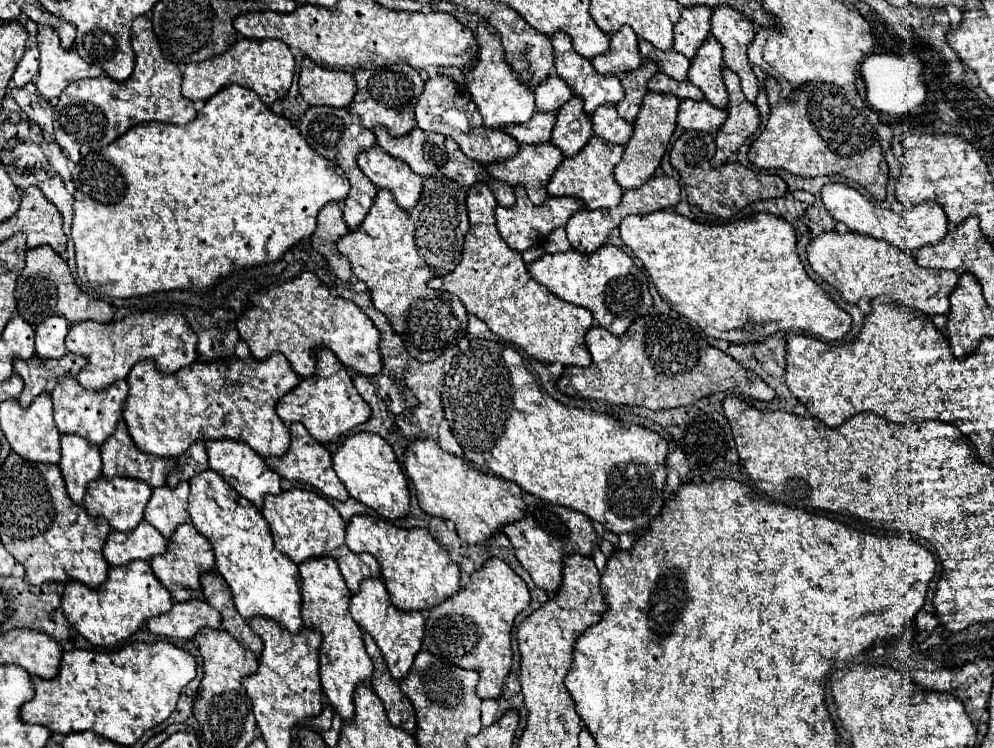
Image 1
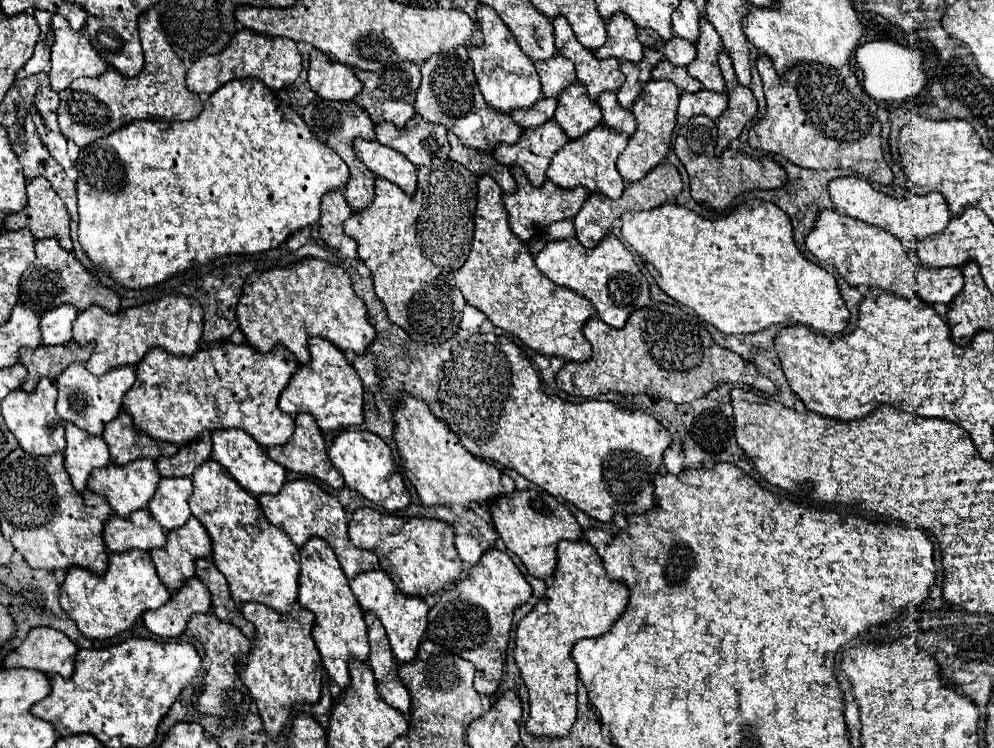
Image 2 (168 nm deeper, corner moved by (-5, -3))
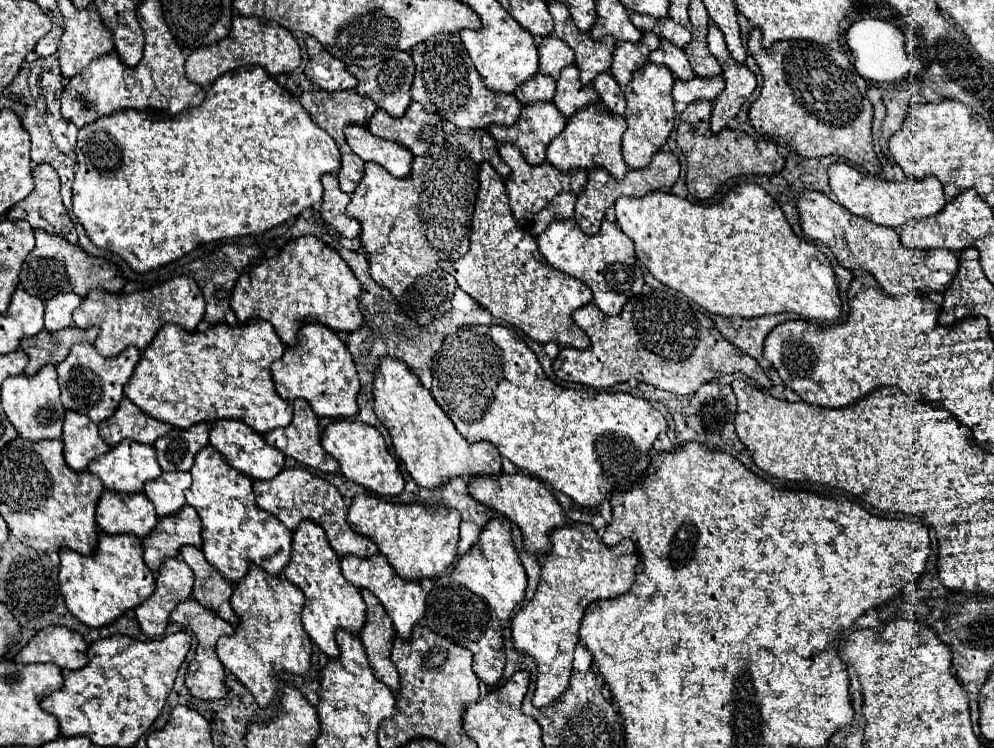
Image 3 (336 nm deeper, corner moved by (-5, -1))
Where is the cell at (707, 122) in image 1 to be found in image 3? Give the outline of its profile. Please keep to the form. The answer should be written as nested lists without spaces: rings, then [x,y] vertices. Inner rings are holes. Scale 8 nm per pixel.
[[[721,75],[717,79],[703,79],[703,77],[695,77],[691,81],[675,81],[675,87],[673,87],[673,99],[677,103],[693,103],[693,101],[699,101],[699,99],[705,99],[705,101],[715,101],[721,91],[723,91],[725,83],[721,79]]]

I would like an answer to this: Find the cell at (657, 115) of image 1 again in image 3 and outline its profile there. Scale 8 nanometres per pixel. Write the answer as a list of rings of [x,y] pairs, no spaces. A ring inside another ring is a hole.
[[[645,63],[635,71],[631,83],[625,87],[625,119],[627,131],[623,133],[623,159],[629,169],[643,169],[649,165],[651,157],[661,151],[667,143],[667,137],[675,123],[675,109],[673,109],[673,75],[667,67],[657,67],[653,63]]]

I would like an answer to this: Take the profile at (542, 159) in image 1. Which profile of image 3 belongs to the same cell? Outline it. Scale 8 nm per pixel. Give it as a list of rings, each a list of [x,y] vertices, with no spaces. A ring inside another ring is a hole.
[[[553,103],[523,107],[515,127],[489,127],[489,135],[499,143],[515,145],[529,165],[543,165],[547,145],[565,129],[567,119]]]

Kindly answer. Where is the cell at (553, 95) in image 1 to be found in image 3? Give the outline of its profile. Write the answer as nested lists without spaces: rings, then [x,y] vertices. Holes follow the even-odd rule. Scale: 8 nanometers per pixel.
[[[549,35],[539,43],[539,73],[557,79],[569,65],[573,65],[573,51],[563,45],[561,39]]]

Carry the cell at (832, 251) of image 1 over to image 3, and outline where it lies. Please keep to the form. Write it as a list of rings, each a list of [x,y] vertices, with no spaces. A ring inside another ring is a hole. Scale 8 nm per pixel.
[[[805,191],[799,195],[799,201],[797,201],[797,209],[799,209],[799,215],[801,215],[801,229],[805,233],[807,239],[811,241],[819,241],[823,245],[827,245],[837,263],[849,271],[855,271],[855,269],[861,269],[861,271],[867,271],[871,273],[877,283],[881,285],[881,289],[887,293],[887,295],[907,295],[907,293],[931,293],[931,291],[937,291],[937,293],[943,293],[949,283],[955,279],[955,271],[959,269],[959,259],[955,253],[947,251],[947,249],[935,249],[935,251],[911,251],[907,247],[903,247],[903,241],[899,237],[899,233],[895,229],[889,229],[889,227],[883,227],[883,225],[877,225],[865,217],[859,217],[859,215],[853,215],[849,213],[845,207],[841,207],[839,203],[833,203],[827,195],[819,193],[819,191]]]

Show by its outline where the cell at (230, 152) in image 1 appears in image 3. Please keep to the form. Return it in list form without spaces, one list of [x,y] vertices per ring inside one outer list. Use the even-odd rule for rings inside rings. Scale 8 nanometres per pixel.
[[[239,67],[237,71],[229,71],[221,75],[205,93],[205,101],[185,113],[179,113],[175,117],[167,115],[163,117],[161,113],[147,113],[147,111],[119,111],[111,117],[97,119],[95,123],[87,125],[85,129],[79,131],[77,145],[77,171],[75,171],[75,181],[73,181],[73,213],[79,219],[79,223],[85,227],[87,237],[91,243],[99,249],[111,251],[119,255],[135,273],[149,273],[155,269],[161,269],[183,255],[191,253],[195,247],[219,239],[233,239],[233,237],[245,237],[245,235],[261,235],[273,227],[283,225],[291,217],[299,217],[305,209],[313,207],[315,203],[321,201],[323,195],[323,185],[321,185],[321,175],[325,173],[337,173],[341,167],[341,153],[335,145],[335,141],[323,133],[307,115],[307,111],[299,105],[299,101],[285,91],[277,81],[263,69],[263,67]]]

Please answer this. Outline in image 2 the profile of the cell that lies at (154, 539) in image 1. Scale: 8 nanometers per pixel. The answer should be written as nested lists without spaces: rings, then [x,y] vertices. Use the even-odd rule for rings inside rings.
[[[141,509],[139,513],[133,513],[133,517],[127,517],[127,521],[111,513],[103,527],[103,541],[111,553],[123,553],[131,549],[151,551],[163,547],[167,535],[163,527],[151,517],[151,513]]]

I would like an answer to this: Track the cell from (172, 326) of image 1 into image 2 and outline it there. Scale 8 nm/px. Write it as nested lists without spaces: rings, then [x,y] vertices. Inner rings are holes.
[[[167,295],[117,313],[107,313],[107,309],[91,305],[73,321],[73,339],[79,345],[95,343],[95,351],[87,361],[87,369],[93,375],[105,375],[121,365],[137,365],[151,347],[163,347],[173,355],[193,355],[199,347],[201,333],[203,309],[195,299],[185,295]]]

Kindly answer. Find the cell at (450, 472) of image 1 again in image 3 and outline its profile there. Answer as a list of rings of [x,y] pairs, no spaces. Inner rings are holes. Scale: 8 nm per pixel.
[[[381,359],[373,381],[373,397],[375,413],[387,427],[395,453],[399,453],[399,459],[405,463],[409,475],[419,487],[433,491],[453,477],[461,477],[469,483],[471,475],[501,475],[499,451],[483,441],[469,445],[403,361]]]

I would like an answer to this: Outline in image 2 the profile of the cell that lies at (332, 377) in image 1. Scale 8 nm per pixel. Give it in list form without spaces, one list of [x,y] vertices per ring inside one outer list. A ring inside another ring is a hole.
[[[309,339],[311,361],[299,365],[291,375],[287,389],[279,397],[279,409],[291,417],[299,413],[311,413],[321,431],[343,431],[347,427],[359,427],[363,423],[363,387],[353,365],[345,359],[343,351],[327,339]]]

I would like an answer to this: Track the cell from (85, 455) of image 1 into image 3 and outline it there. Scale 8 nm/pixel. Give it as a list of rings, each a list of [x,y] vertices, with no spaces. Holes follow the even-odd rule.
[[[67,411],[63,423],[63,443],[65,443],[65,463],[81,473],[87,469],[89,461],[97,455],[107,453],[109,447],[99,437],[97,425],[87,419],[87,415],[79,415],[75,411]]]

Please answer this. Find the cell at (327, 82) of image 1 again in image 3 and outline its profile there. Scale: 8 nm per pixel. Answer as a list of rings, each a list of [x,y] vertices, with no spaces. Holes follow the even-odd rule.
[[[305,39],[305,47],[309,53],[309,65],[305,67],[305,75],[323,91],[347,91],[357,87],[357,79],[345,69],[343,61],[335,59],[325,47],[313,39]]]

